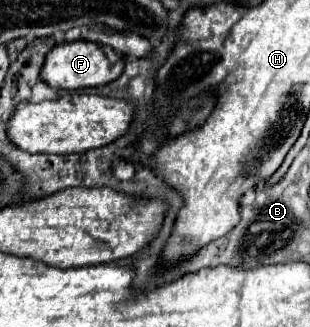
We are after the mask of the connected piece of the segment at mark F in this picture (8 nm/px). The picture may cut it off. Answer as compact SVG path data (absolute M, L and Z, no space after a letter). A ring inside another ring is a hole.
M69 41L69 43L59 43L49 51L41 67L41 79L53 89L75 91L83 87L99 87L111 83L121 75L121 71L123 71L123 59L111 47L93 41Z

